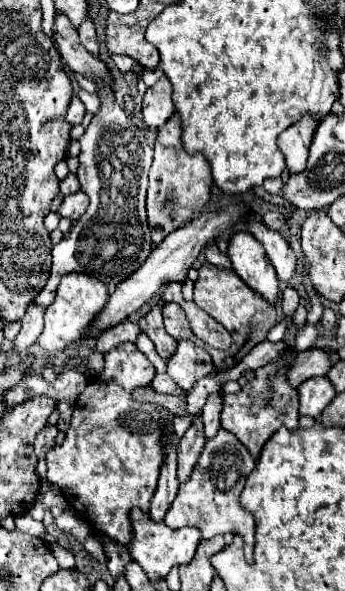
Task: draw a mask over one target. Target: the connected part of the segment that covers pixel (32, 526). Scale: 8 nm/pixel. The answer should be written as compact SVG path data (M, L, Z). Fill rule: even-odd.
M20 514L20 516L16 516L16 526L18 526L18 530L39 538L45 533L43 523L36 522L30 514Z

